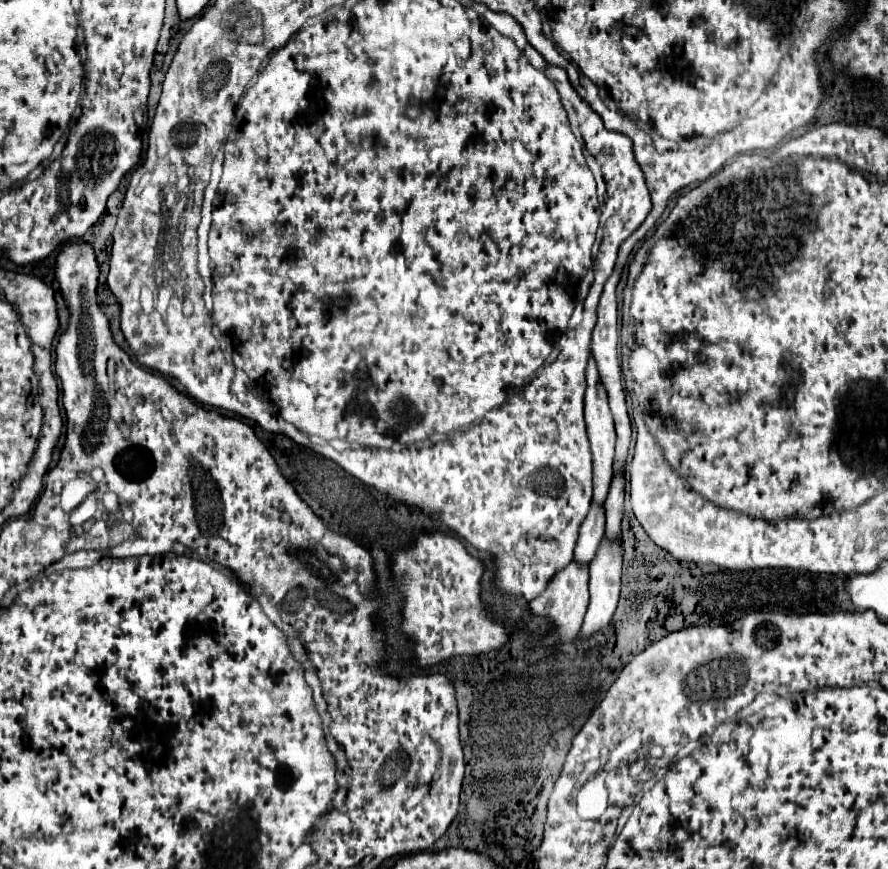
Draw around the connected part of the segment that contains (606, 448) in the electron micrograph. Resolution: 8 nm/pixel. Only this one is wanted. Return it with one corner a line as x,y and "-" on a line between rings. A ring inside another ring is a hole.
594,357
588,359
586,365
586,397
584,397
584,417
586,417
586,427
588,427
588,439
592,445
592,455
594,455
594,503
604,503
606,493
610,489
612,481
612,463
614,463
614,443
616,443
616,433
614,433
614,419
608,407
608,395
606,389
598,377
596,361

